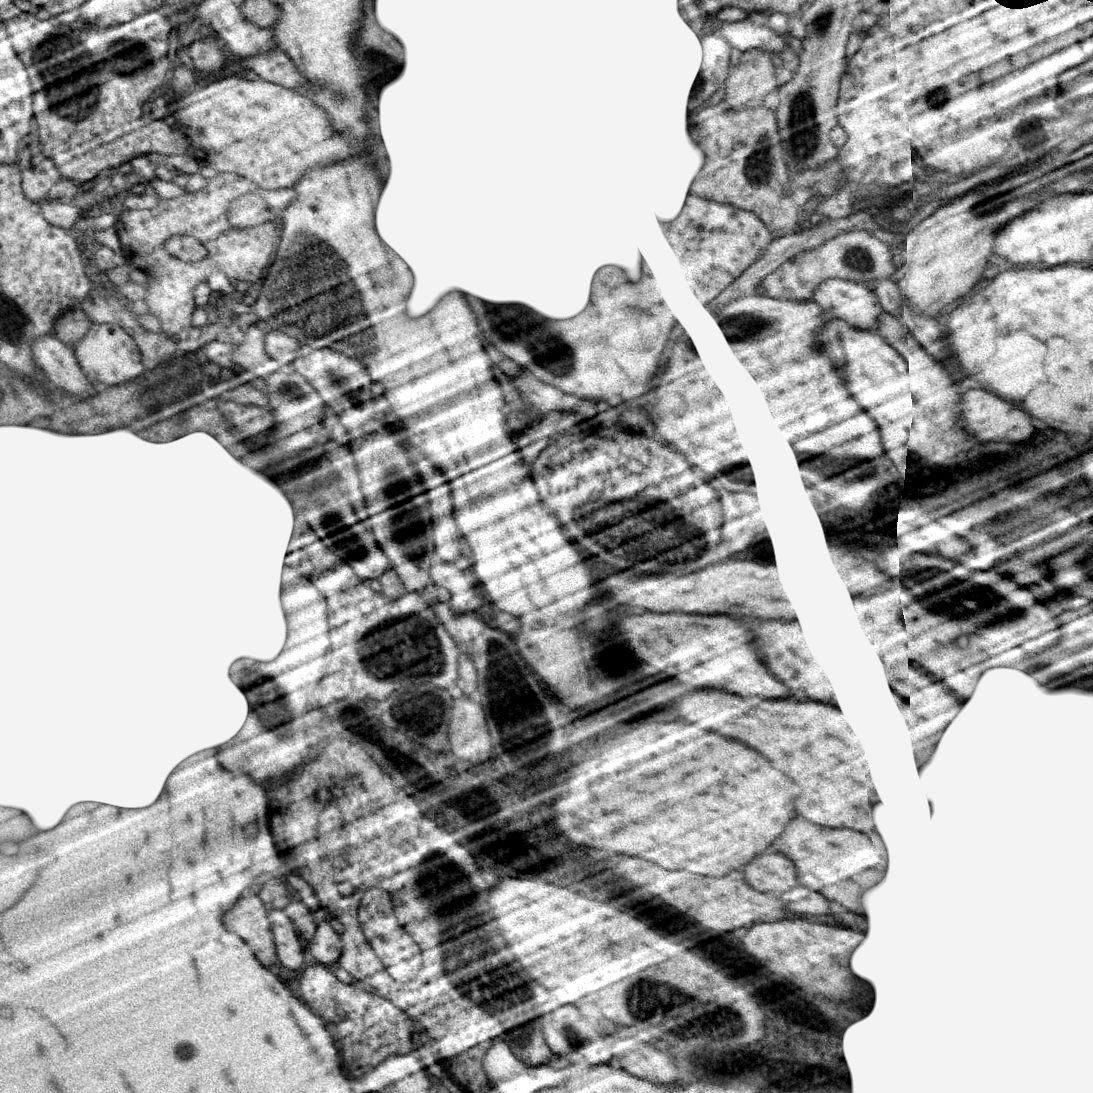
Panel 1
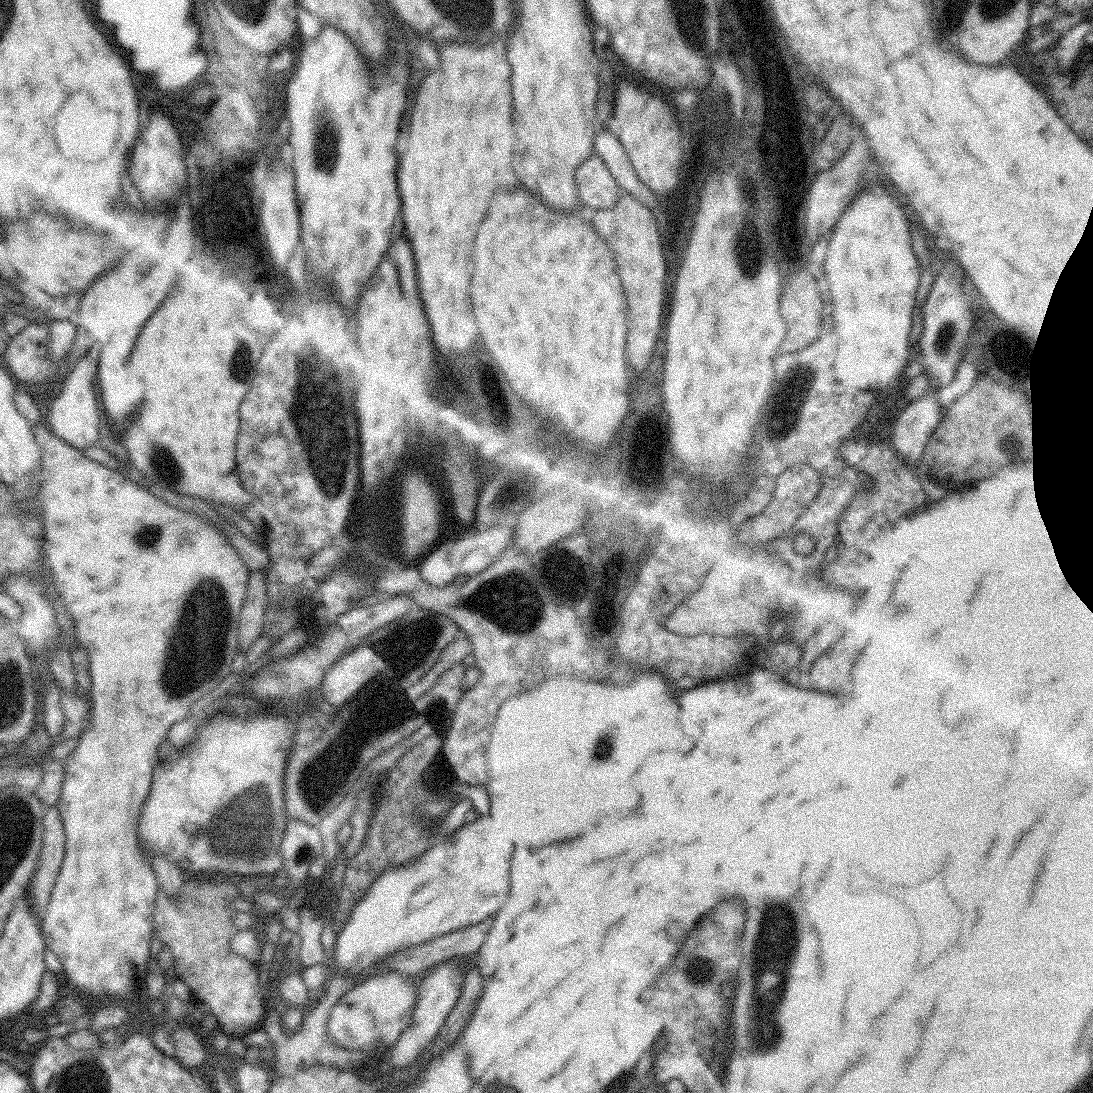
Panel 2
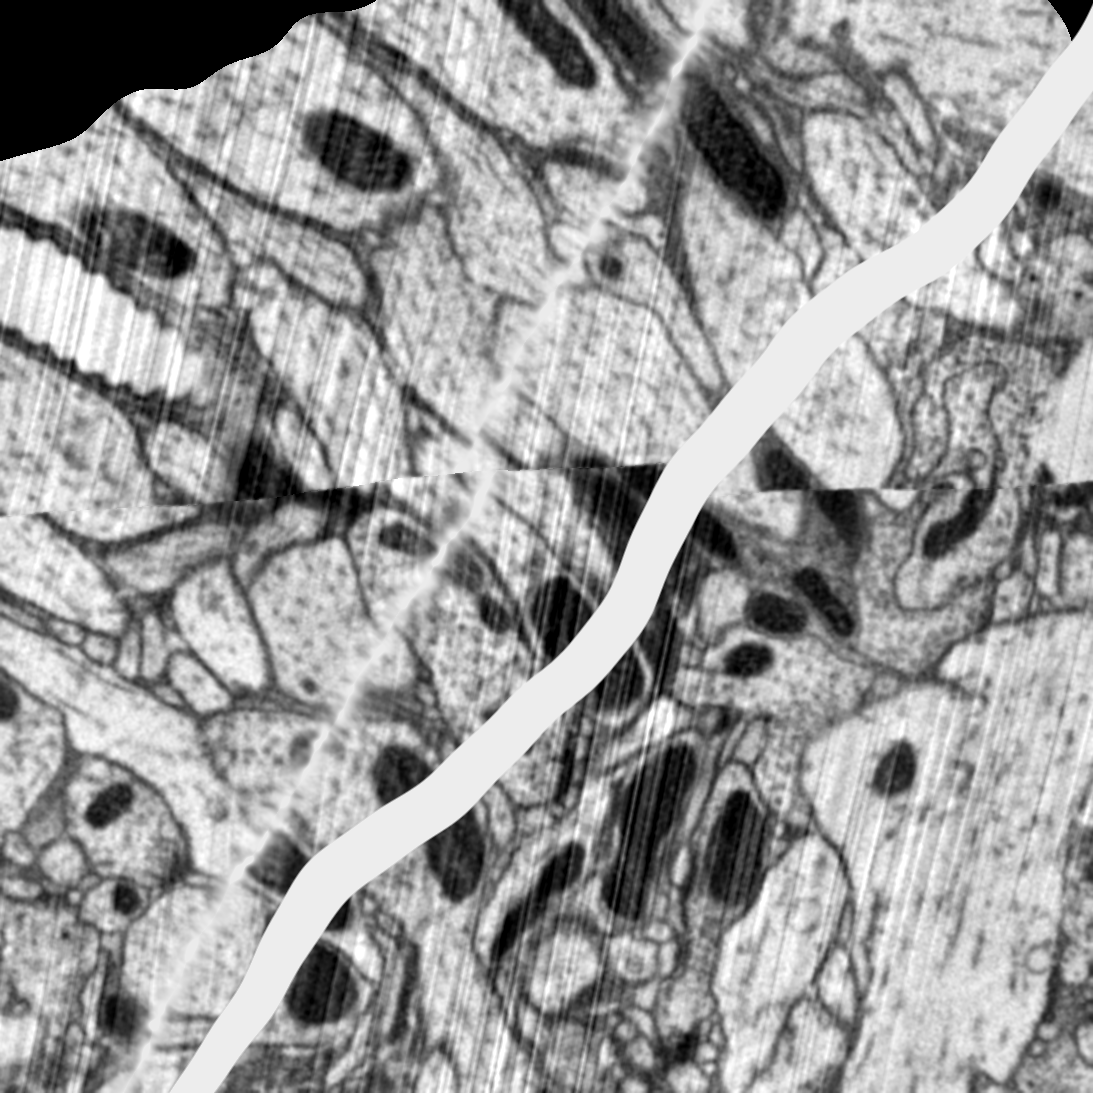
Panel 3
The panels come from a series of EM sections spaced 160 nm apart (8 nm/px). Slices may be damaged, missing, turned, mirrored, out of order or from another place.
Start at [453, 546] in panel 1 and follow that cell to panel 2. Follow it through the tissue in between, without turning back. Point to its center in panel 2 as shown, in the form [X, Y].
[354, 672]

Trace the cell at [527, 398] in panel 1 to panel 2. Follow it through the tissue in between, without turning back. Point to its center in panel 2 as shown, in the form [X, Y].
[252, 619]

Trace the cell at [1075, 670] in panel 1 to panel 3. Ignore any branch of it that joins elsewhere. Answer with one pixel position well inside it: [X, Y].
[330, 267]

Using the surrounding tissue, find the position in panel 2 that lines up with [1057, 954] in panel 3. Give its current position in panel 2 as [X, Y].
[662, 1053]

